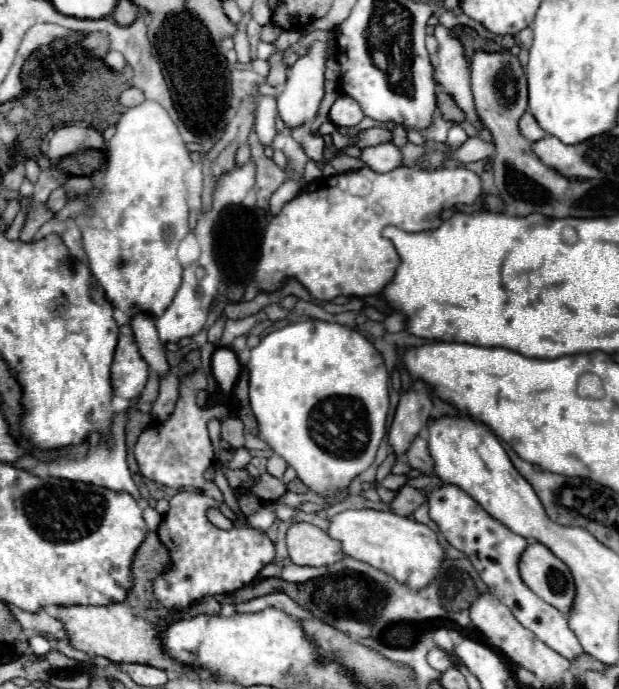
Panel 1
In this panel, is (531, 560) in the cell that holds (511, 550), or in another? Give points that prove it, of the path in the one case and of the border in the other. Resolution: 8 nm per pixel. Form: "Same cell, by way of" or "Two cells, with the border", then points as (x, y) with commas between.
Two cells, with the border (530, 542), (519, 561), (520, 576), (524, 584), (534, 594), (542, 598), (544, 602), (548, 602), (548, 604), (551, 604), (568, 617)

